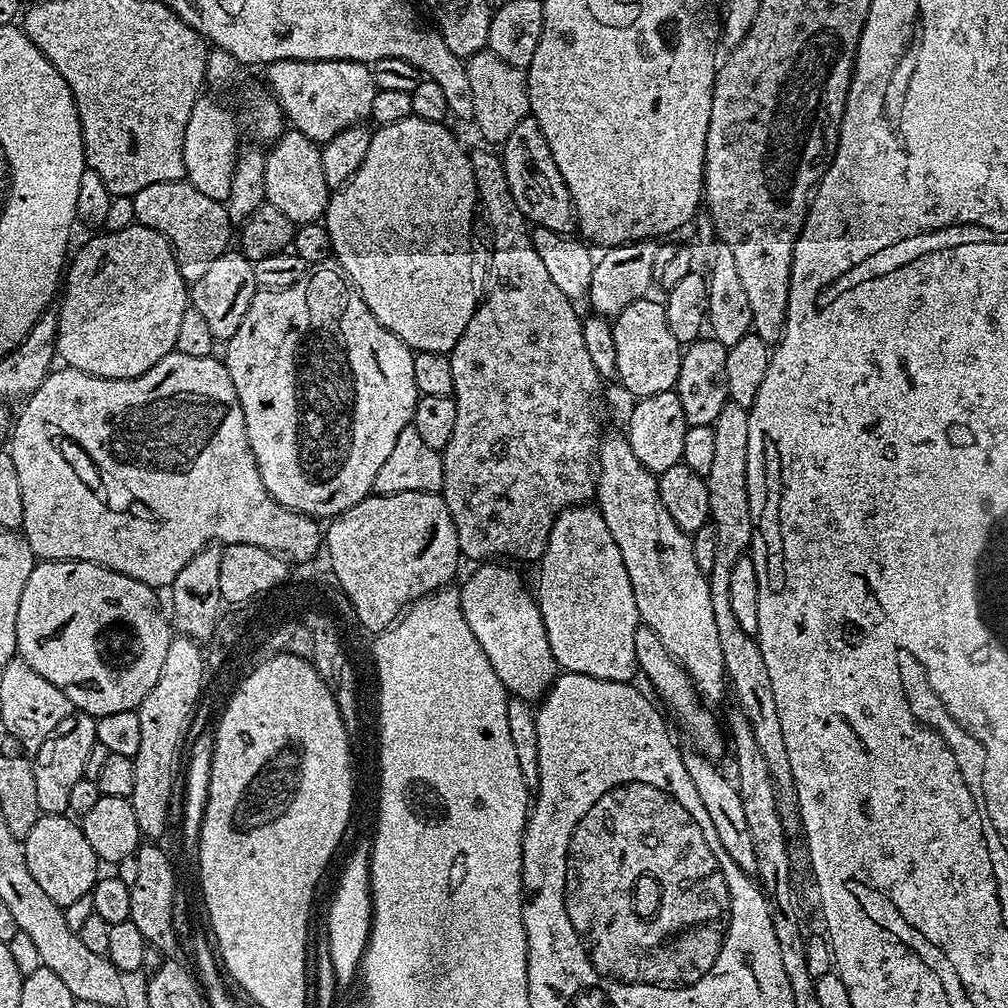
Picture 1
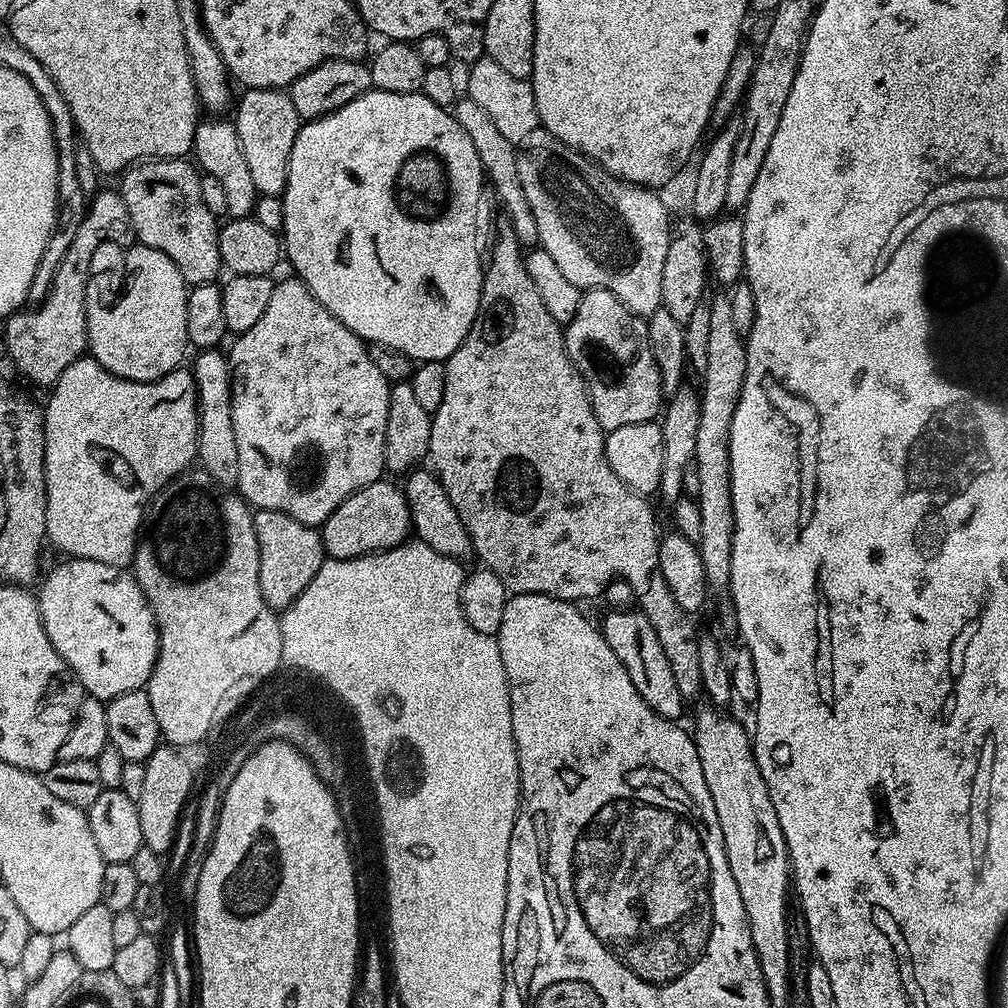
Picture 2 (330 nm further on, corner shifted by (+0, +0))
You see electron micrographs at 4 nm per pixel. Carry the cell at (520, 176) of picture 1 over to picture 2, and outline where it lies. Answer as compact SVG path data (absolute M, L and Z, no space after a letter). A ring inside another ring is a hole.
M542 127L535 128L519 145L516 165L522 190L526 190L526 202L530 202L530 214L534 214L538 226L539 247L554 258L563 276L582 290L601 288L614 294L635 316L653 316L662 306L662 266L670 239L670 213L659 200L658 191L617 180Z

